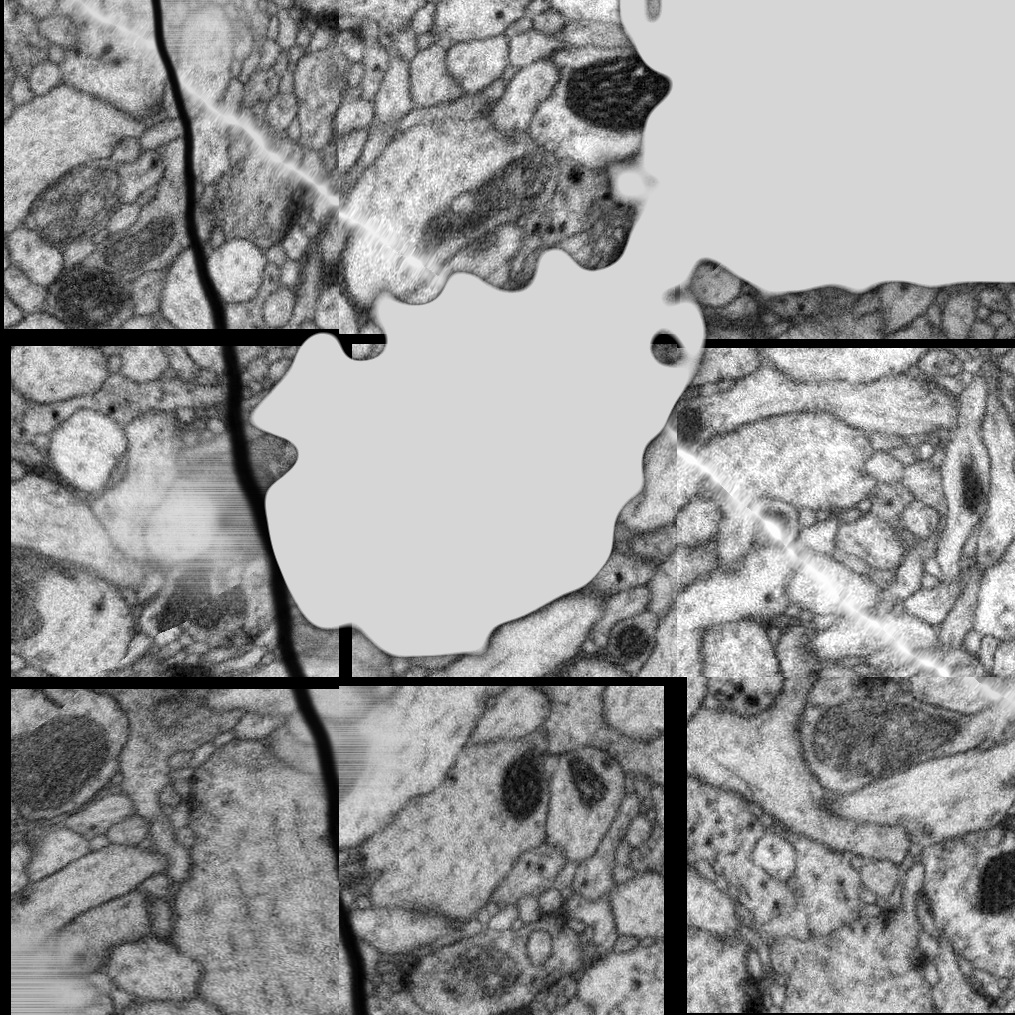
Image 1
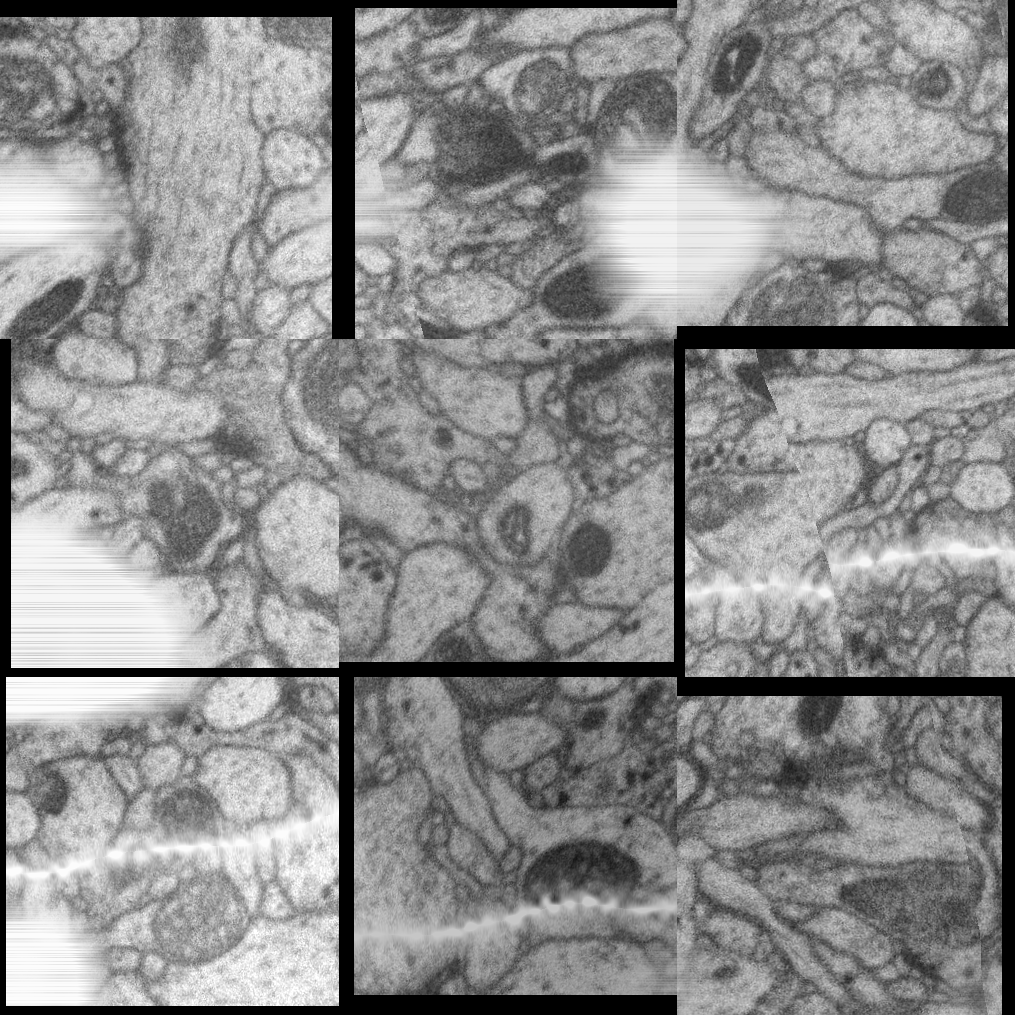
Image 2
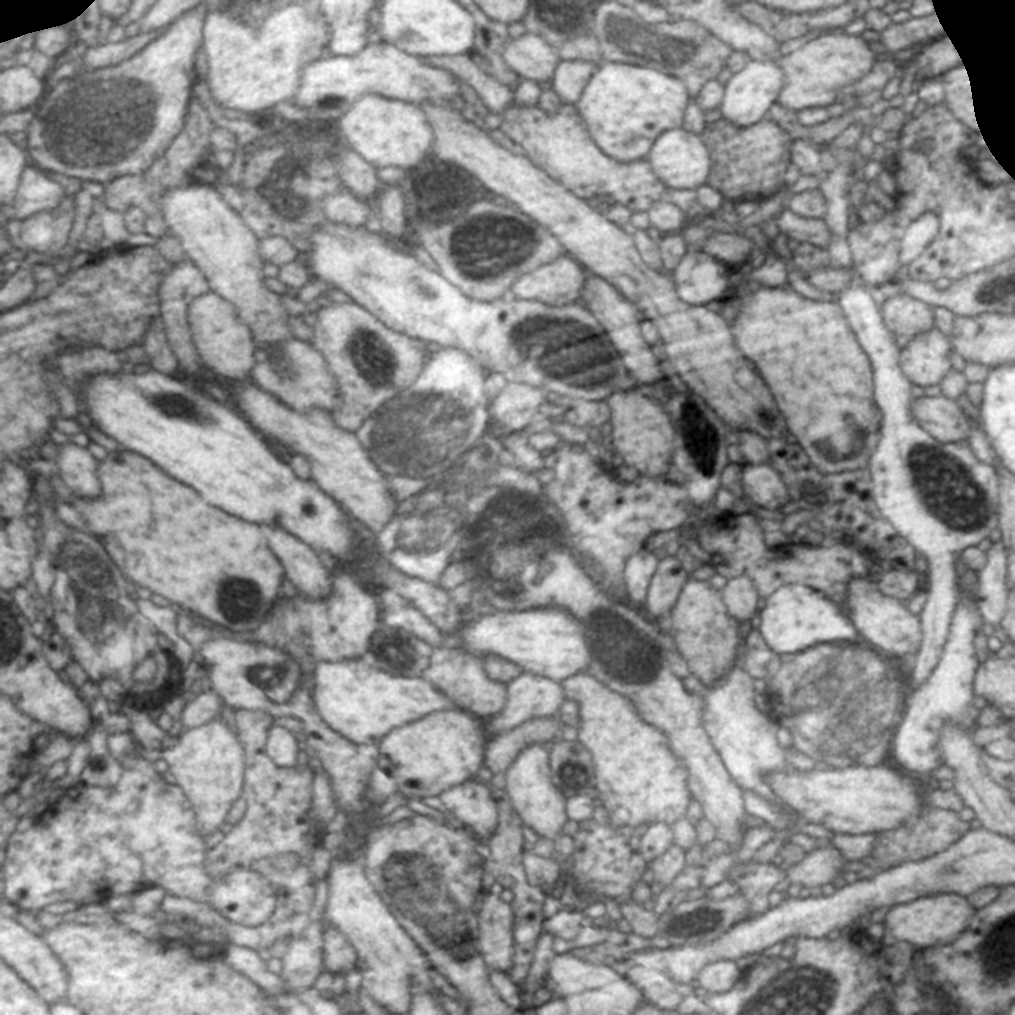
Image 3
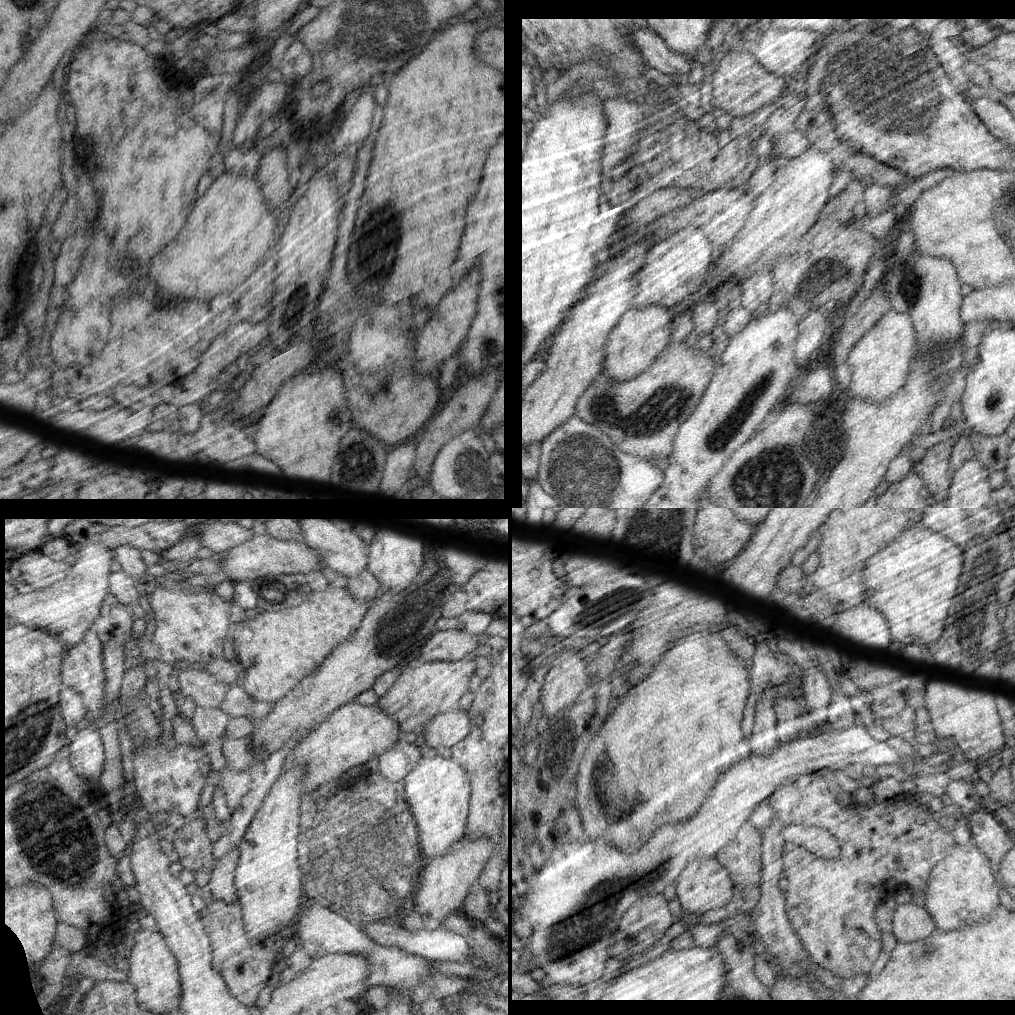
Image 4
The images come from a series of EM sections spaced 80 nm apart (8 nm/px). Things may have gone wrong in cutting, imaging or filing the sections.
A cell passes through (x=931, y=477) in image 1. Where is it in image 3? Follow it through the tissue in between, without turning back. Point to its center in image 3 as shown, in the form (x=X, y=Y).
(x=668, y=867)

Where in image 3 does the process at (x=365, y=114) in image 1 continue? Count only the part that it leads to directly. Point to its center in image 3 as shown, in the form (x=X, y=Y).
(x=817, y=232)

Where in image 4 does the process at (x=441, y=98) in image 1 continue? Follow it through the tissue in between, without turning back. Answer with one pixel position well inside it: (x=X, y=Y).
(x=740, y=856)

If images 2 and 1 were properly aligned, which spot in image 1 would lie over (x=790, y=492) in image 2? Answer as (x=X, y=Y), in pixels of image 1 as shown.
(x=428, y=233)

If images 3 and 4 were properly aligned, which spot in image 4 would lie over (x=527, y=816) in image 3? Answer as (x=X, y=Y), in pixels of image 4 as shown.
(x=226, y=552)

